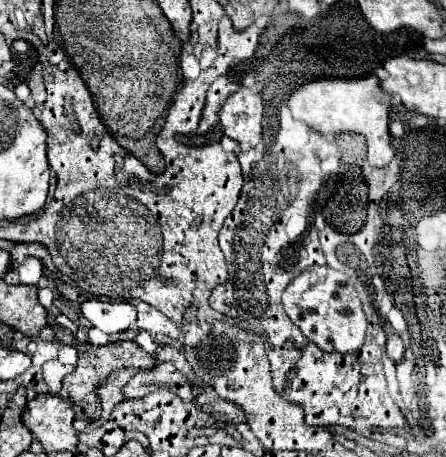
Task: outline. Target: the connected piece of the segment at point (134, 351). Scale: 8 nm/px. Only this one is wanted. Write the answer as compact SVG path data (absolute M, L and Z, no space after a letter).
M118 341L118 343L110 343L106 347L92 347L90 343L78 343L76 345L78 349L78 365L76 365L76 371L72 375L68 375L68 379L64 379L64 385L62 385L62 391L68 393L68 397L72 399L74 405L82 407L84 415L90 419L90 421L96 421L100 419L100 403L98 403L98 387L106 381L106 377L116 371L116 369L122 369L122 367L136 367L136 369L152 369L156 359L146 353L136 341Z

